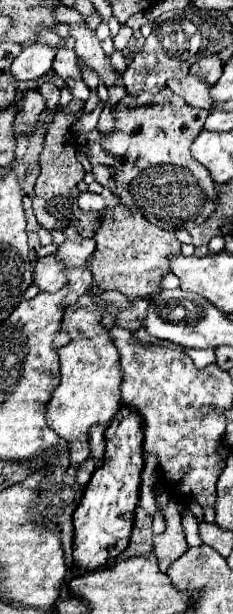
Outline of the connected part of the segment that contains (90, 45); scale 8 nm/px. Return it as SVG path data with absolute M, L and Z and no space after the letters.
M84 22L78 26L70 26L70 36L76 40L76 44L74 44L76 56L84 62L84 66L88 66L92 72L96 72L100 76L100 82L104 82L104 86L110 90L114 86L118 74L112 70L110 58L104 54L100 40L92 32L88 32Z

